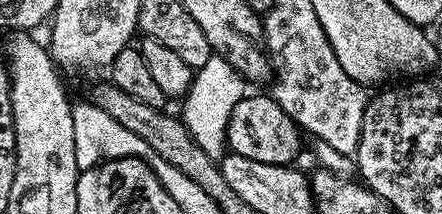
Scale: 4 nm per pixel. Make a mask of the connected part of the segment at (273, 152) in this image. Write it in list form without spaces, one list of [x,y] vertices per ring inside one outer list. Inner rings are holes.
[[[248,93],[241,100],[237,100],[237,108],[229,116],[226,126],[227,145],[230,153],[249,156],[249,160],[261,160],[261,164],[277,164],[290,166],[296,160],[299,149],[303,146],[304,135],[301,133],[294,118],[290,118],[277,104],[270,93]]]

